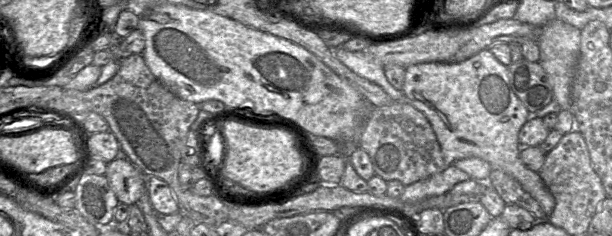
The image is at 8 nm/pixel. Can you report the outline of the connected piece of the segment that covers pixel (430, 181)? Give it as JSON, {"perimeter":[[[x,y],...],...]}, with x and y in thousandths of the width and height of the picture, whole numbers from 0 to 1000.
{"perimeter":[[[742,695],[729,708],[698,758],[665,784],[654,843],[658,856],[681,856],[706,831],[732,818],[745,780],[768,763],[770,750]]]}

